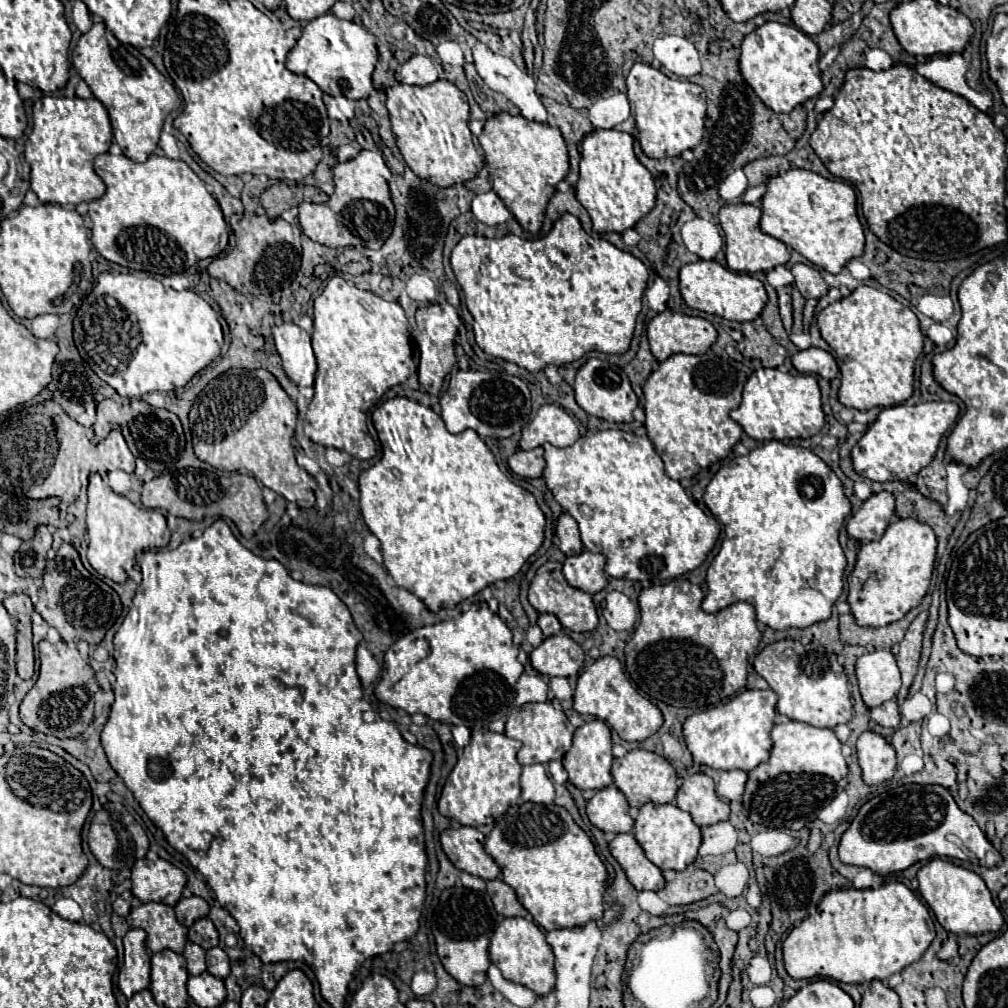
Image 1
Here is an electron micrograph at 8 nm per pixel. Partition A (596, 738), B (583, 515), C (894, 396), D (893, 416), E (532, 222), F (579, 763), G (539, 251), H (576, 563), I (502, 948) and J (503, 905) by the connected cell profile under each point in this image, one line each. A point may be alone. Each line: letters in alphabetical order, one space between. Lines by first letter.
A F
B
C
D
E
G
H
I
J

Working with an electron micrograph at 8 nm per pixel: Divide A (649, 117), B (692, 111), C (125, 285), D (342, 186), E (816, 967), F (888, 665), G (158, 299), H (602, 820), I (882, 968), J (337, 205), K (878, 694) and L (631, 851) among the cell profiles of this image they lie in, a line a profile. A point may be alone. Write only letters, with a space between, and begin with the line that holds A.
A B
C G
D J
E I
F K
H
L

